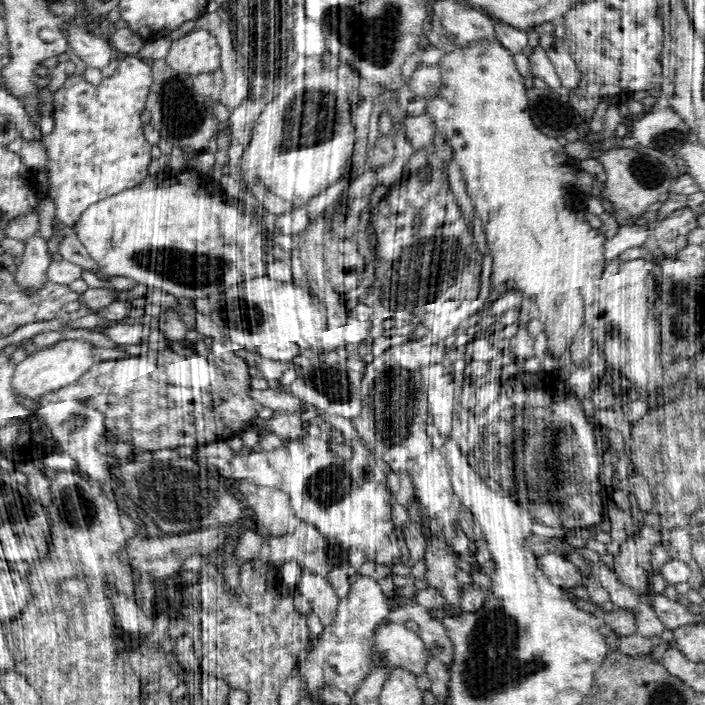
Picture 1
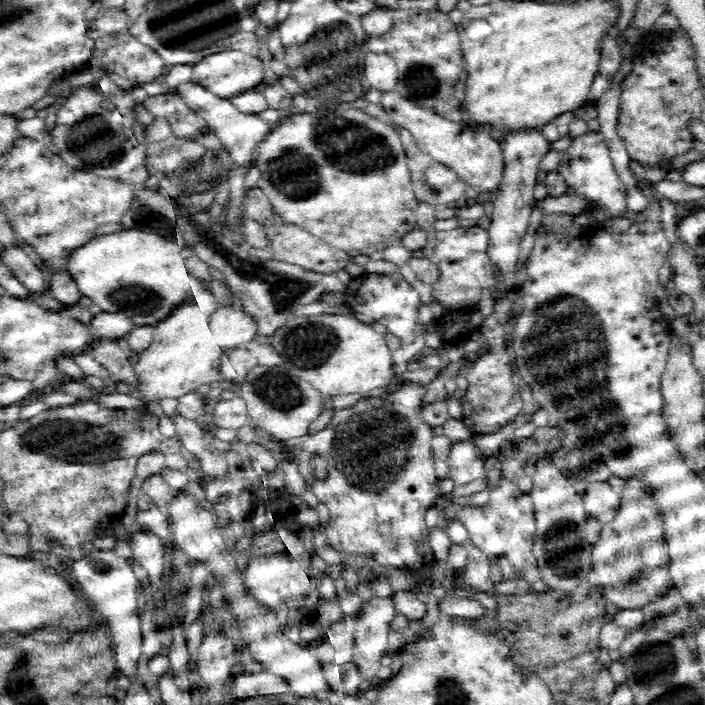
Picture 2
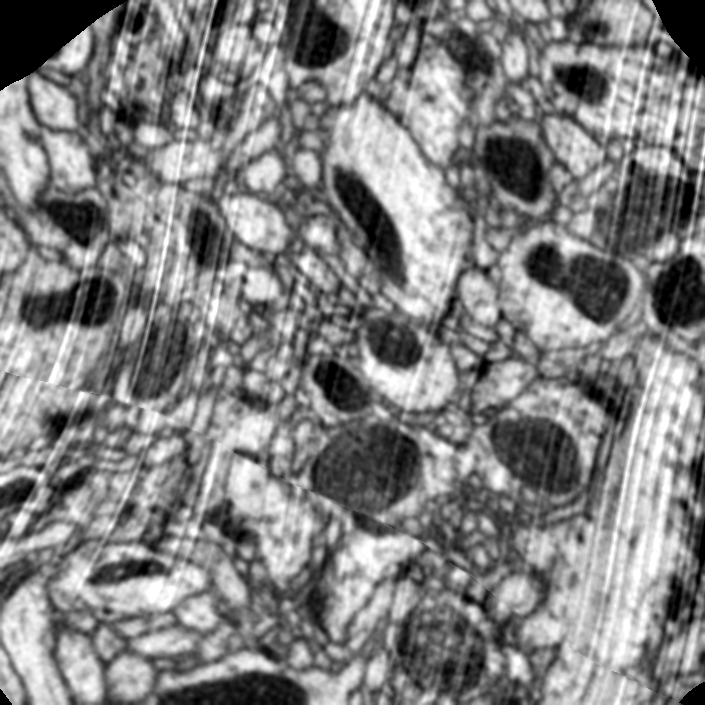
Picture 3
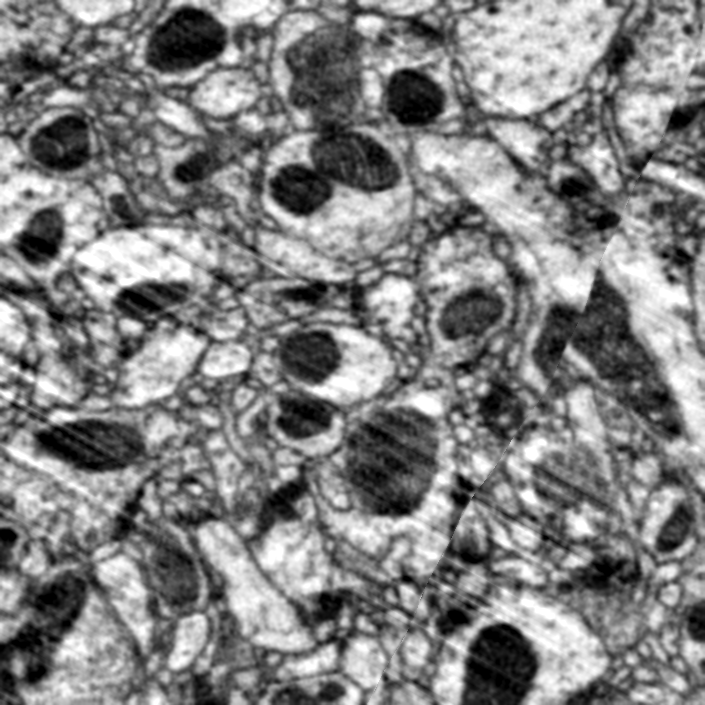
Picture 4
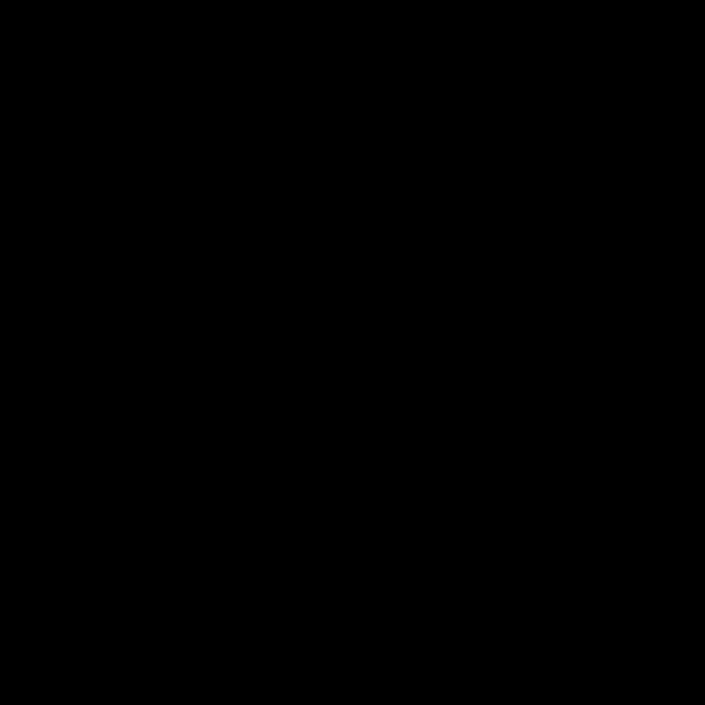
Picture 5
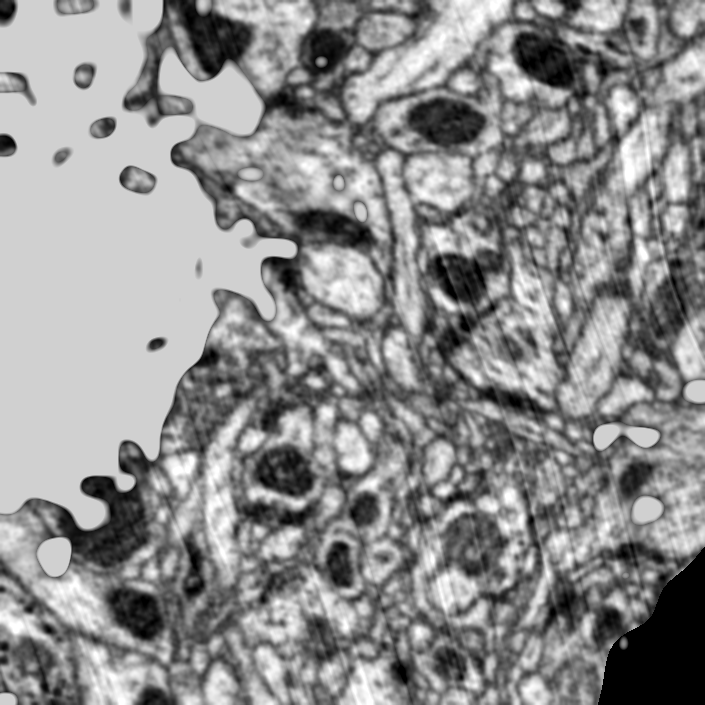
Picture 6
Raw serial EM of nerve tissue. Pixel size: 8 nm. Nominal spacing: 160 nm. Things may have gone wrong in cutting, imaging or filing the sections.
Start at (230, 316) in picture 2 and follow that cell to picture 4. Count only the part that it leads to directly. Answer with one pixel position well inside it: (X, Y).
(223, 361)

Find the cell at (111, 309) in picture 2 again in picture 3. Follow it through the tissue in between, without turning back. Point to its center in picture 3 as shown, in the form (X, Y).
(414, 229)

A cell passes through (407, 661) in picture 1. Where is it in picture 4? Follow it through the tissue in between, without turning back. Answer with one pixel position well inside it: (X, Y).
(363, 658)

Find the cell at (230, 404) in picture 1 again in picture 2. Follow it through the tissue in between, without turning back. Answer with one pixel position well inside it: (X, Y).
(67, 472)

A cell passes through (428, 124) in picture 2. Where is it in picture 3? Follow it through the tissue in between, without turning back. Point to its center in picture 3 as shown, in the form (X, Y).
(611, 579)

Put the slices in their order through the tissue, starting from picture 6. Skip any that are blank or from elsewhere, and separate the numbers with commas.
6, 1, 3, 4, 2

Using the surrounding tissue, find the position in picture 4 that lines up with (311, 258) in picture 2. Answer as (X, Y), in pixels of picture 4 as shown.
(314, 275)

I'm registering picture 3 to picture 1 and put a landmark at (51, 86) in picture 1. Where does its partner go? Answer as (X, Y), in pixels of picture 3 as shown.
(467, 1)

